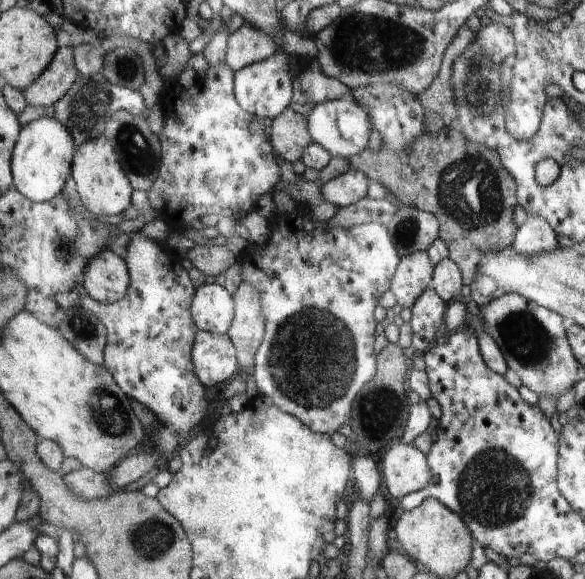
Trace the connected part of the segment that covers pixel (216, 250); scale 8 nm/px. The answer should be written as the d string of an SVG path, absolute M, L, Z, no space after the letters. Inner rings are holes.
M195 245L190 252L186 254L190 264L194 268L200 270L205 275L210 274L216 276L217 274L224 274L230 266L239 262L232 251L226 245L211 245L210 247Z

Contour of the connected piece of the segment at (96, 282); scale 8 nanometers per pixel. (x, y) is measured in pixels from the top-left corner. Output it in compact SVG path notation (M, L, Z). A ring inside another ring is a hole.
M107 249L90 262L90 274L85 274L83 291L98 302L112 303L125 296L129 282L128 263Z

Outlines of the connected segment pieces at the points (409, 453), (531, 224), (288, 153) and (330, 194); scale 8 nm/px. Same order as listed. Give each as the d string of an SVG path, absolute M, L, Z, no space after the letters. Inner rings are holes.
M396 441L380 457L382 476L388 495L403 499L410 493L425 489L432 480L428 459L413 444Z
M529 217L516 232L516 242L512 246L518 254L540 256L558 250L558 237L545 220Z
M286 109L280 116L273 118L271 124L274 150L292 165L300 160L302 152L313 143L309 133L308 118L292 109Z
M348 169L320 187L320 194L326 202L335 204L338 208L356 204L366 197L370 178L362 171Z

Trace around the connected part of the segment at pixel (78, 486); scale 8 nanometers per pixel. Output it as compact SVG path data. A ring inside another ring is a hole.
M88 467L67 474L64 477L76 494L88 500L108 497L114 492L107 475Z

